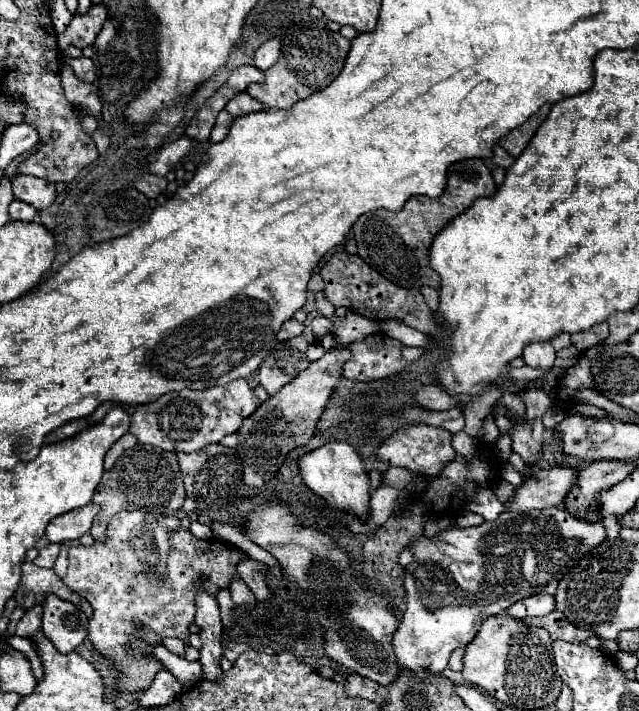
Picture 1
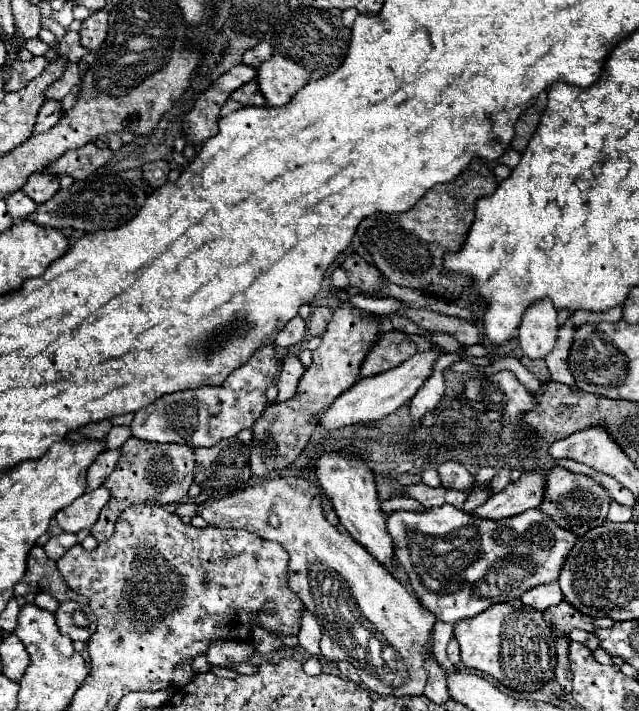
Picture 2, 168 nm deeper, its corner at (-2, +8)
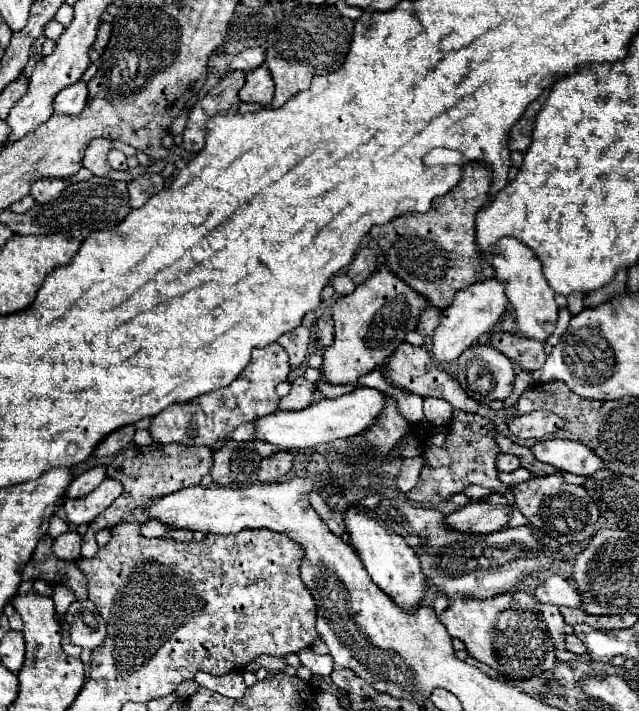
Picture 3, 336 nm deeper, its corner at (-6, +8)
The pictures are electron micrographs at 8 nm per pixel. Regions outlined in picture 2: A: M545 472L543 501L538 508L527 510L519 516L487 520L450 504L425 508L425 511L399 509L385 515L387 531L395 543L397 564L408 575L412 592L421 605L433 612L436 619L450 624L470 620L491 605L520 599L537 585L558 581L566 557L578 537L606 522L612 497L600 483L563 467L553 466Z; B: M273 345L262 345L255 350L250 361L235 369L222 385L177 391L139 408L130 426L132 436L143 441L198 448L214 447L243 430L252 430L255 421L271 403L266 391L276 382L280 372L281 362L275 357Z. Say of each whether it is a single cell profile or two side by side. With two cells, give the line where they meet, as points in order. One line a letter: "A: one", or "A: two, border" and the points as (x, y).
A: two, border (538, 509), (546, 513), (558, 525), (578, 536)
B: one

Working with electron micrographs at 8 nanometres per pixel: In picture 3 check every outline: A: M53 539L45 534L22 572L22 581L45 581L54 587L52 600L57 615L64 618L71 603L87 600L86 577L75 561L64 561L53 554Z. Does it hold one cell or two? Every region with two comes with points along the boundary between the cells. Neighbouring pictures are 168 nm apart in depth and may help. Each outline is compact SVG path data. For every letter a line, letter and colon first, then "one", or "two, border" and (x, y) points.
A: two, border (54, 587), (57, 584), (66, 586), (76, 599)

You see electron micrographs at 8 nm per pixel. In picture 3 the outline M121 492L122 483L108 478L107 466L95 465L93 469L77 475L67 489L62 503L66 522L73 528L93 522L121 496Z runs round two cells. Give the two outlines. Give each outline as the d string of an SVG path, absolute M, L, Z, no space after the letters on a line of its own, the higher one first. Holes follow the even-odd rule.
M95 465L93 469L77 475L67 489L66 498L77 499L93 492L105 479L107 479L107 466Z
M107 478L93 492L77 499L64 498L66 522L75 528L93 522L123 492L122 483Z

